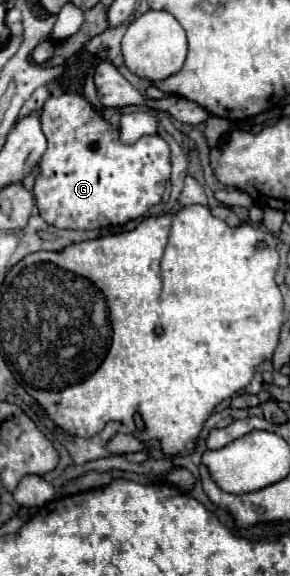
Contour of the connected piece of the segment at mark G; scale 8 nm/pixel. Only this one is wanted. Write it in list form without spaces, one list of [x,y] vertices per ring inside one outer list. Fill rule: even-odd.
[[[62,93],[58,97],[50,97],[40,113],[40,121],[42,121],[42,131],[48,139],[48,149],[40,159],[40,173],[36,177],[36,185],[34,185],[34,197],[36,197],[36,205],[40,211],[40,217],[58,229],[102,229],[102,227],[116,227],[116,225],[124,225],[130,219],[142,217],[148,209],[152,209],[154,205],[158,205],[162,201],[164,189],[166,189],[166,181],[170,179],[170,147],[168,143],[160,137],[160,135],[146,135],[142,137],[138,143],[134,145],[126,145],[120,141],[120,131],[116,127],[112,127],[90,103],[84,95],[80,93]]]

